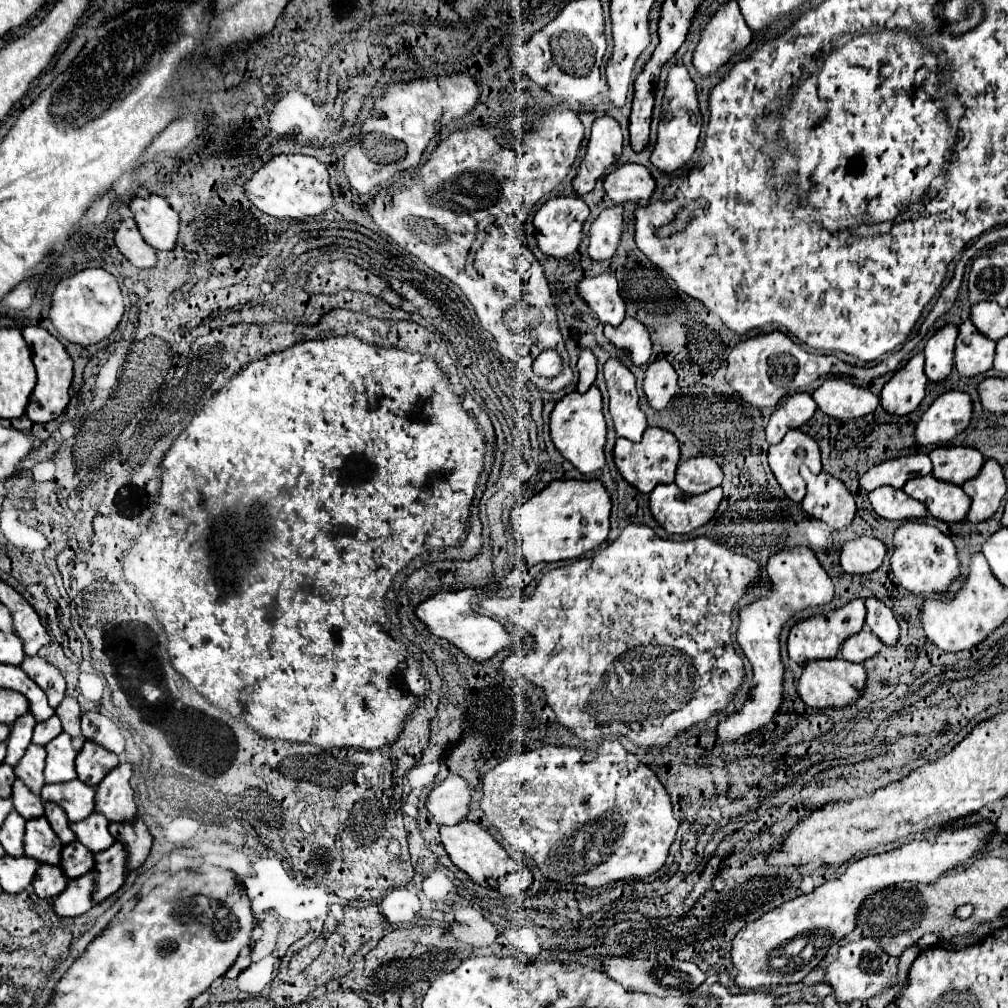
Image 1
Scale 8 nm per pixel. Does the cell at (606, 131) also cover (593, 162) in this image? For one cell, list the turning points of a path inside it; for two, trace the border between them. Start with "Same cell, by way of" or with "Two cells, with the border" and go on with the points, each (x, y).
Same cell, by way of (592, 161)

